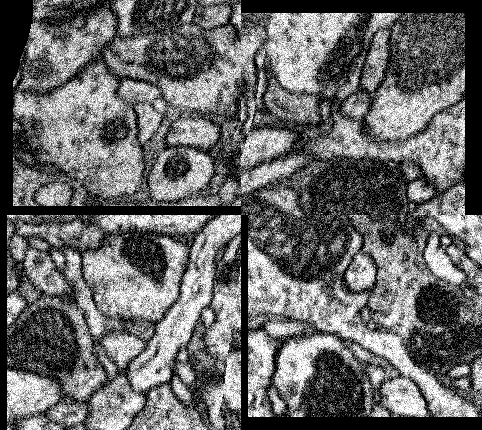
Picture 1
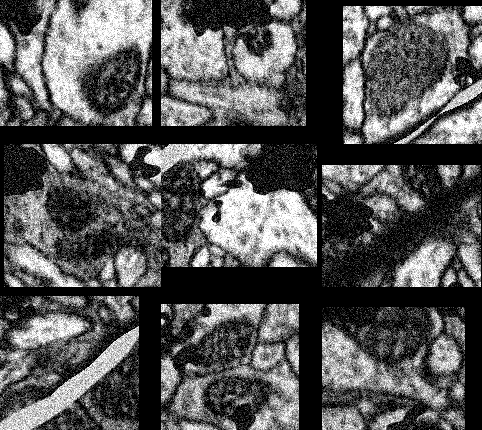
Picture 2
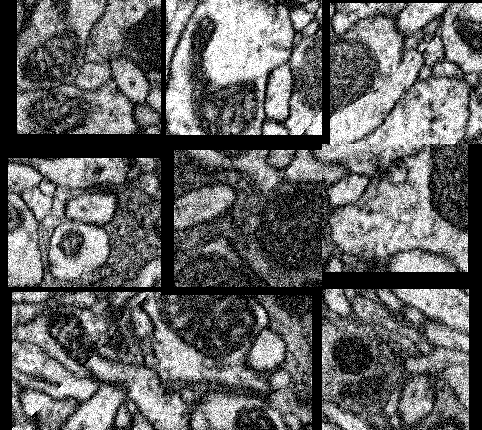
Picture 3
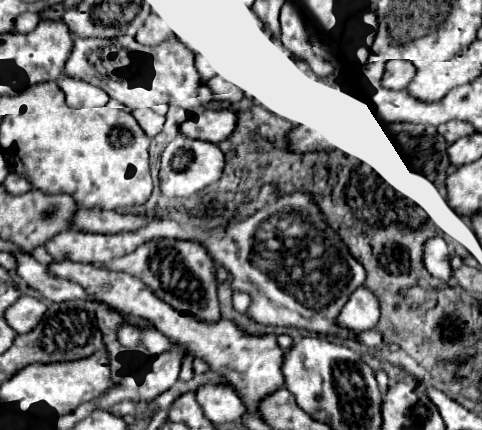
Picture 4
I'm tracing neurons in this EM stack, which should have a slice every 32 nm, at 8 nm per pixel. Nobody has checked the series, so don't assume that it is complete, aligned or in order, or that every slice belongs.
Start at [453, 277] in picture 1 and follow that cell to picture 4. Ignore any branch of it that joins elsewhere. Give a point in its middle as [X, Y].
[435, 251]

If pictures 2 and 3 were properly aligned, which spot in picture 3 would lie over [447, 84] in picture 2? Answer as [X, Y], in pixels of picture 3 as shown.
[400, 77]

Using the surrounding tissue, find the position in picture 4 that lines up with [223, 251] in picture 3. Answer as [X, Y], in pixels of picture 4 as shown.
[310, 202]

